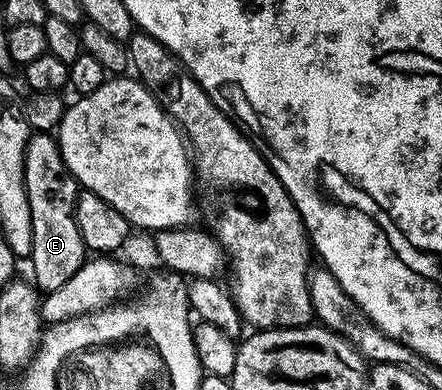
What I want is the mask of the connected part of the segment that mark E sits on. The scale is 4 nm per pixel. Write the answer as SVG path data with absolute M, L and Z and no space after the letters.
M35 133L27 142L23 184L29 201L31 222L30 278L40 292L50 293L59 289L69 277L77 273L89 255L87 246L81 241L81 229L77 229L75 216L81 188L65 165L58 138L54 134Z

